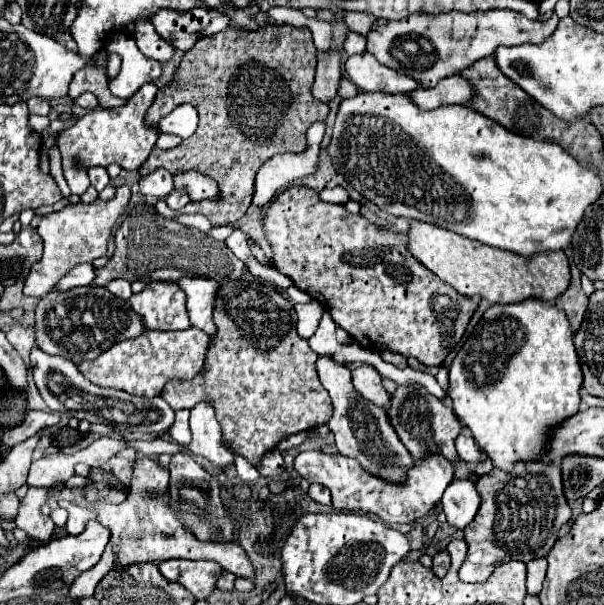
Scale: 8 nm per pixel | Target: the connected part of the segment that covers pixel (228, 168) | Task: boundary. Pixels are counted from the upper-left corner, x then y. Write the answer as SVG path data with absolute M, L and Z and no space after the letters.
M267 25L257 33L241 33L237 29L223 29L217 35L199 39L191 51L185 53L177 81L171 87L157 91L153 101L155 111L173 111L181 103L195 105L199 113L197 131L173 149L153 149L151 157L141 165L139 175L149 175L155 169L163 167L169 173L197 171L217 181L219 197L205 199L199 203L189 203L181 213L201 213L213 225L233 225L239 221L251 205L255 175L259 167L277 153L303 153L307 149L307 129L313 121L321 121L329 113L329 105L313 99L311 85L315 79L315 45L309 27L293 25Z

